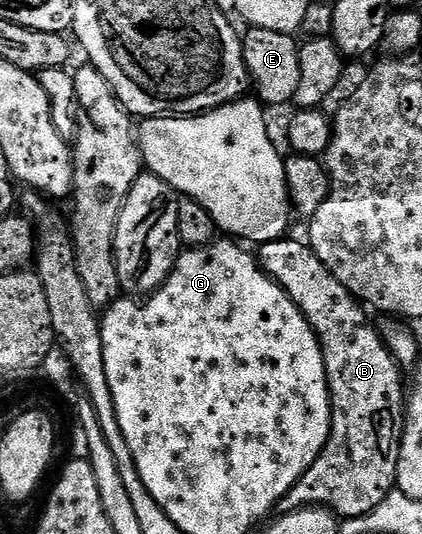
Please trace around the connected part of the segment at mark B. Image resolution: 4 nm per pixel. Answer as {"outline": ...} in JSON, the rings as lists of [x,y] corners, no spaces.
{"outline":[[[271,240],[258,249],[257,259],[264,272],[289,294],[289,298],[301,310],[309,326],[315,331],[325,358],[327,385],[331,391],[331,436],[321,450],[317,462],[305,470],[303,477],[281,498],[280,513],[300,512],[302,508],[325,508],[336,517],[357,517],[368,515],[384,502],[386,496],[396,487],[395,475],[399,461],[399,442],[403,439],[405,419],[404,373],[393,354],[387,348],[380,329],[367,321],[364,305],[351,295],[337,278],[317,258],[315,251],[299,240]]]}

